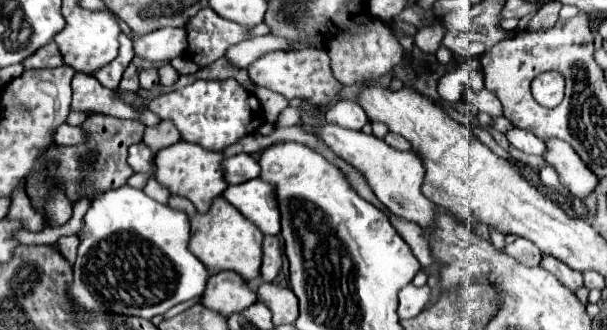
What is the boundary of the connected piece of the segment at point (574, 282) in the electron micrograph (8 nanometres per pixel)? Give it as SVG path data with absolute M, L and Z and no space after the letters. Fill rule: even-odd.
M544 255L544 257L542 257L540 267L546 269L546 271L550 271L550 273L552 273L564 287L568 287L570 291L578 291L578 289L584 285L580 271L570 269L568 265L564 265L562 261L558 261L558 259L550 257L550 255Z

